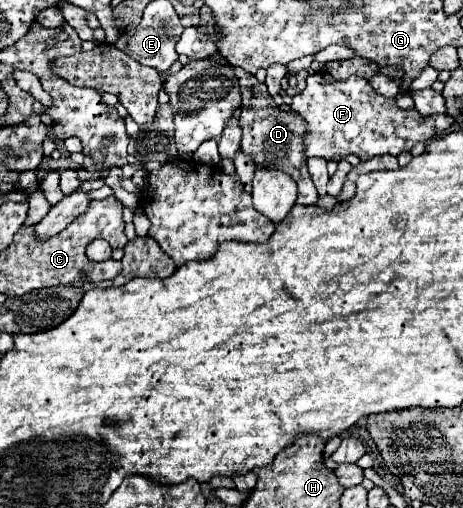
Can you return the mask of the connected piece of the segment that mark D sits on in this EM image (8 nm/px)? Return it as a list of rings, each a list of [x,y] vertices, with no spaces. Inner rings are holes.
[[[234,69],[242,87],[242,107],[240,107],[240,125],[242,125],[242,145],[240,149],[254,157],[258,167],[278,167],[294,177],[298,183],[298,205],[314,205],[318,201],[316,187],[306,169],[304,153],[304,119],[294,111],[280,111],[264,83],[258,83],[254,75],[244,69]]]

